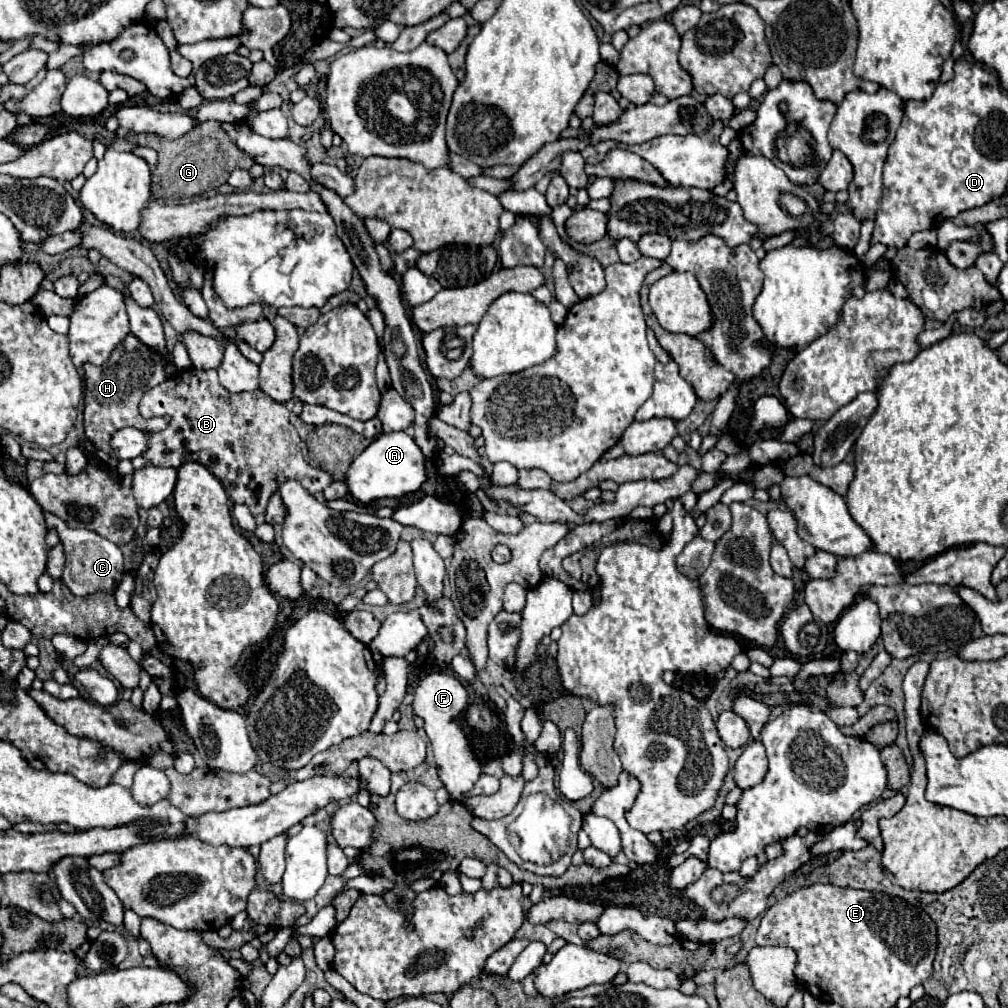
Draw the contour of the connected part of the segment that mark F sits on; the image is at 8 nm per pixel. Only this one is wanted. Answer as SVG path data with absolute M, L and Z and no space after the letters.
M431 673L425 679L421 679L415 689L413 711L425 721L425 733L433 747L433 757L435 757L439 779L443 781L451 801L461 801L461 803L467 799L467 793L473 789L475 781L481 775L481 765L475 759L459 723L455 721L465 707L467 707L467 689L455 675Z

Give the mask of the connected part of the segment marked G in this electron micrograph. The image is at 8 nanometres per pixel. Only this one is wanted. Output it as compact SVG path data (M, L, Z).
M205 121L187 135L173 141L143 133L141 135L127 133L125 139L129 139L135 145L151 147L157 151L157 167L151 173L151 197L161 201L183 199L183 197L191 199L203 195L205 191L227 183L233 169L249 169L253 165L249 155L237 149L235 143L229 139L229 135L221 129L221 123L215 121Z

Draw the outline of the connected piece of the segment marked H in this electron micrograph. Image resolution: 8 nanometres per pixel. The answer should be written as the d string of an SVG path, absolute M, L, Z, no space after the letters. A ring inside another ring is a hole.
M129 335L119 349L111 353L107 365L93 367L85 365L85 411L83 411L83 427L87 439L95 445L99 459L109 463L111 467L117 465L117 459L111 457L109 437L123 429L135 427L139 431L161 431L167 427L167 417L151 417L145 419L139 415L139 401L145 391L165 381L165 361L149 347L145 347L135 335Z

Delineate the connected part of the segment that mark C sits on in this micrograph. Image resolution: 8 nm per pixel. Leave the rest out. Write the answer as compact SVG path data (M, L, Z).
M47 511L43 513L45 523L49 529L55 529L59 535L59 541L63 545L65 551L65 567L63 567L63 583L69 587L69 591L77 597L85 597L97 591L109 593L113 589L117 589L117 585L123 579L125 573L125 561L123 561L123 553L121 549L111 543L109 539L97 535L95 531L85 531L85 529L69 529L61 519L57 519L55 515L49 515Z

